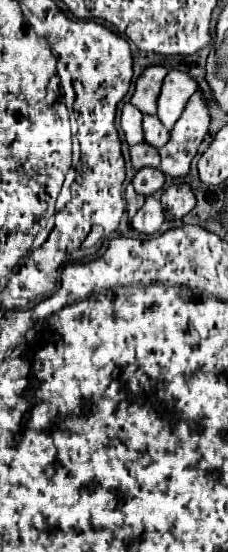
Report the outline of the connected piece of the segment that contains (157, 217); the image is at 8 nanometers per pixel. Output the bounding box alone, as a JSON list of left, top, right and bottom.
[131,196,165,236]

